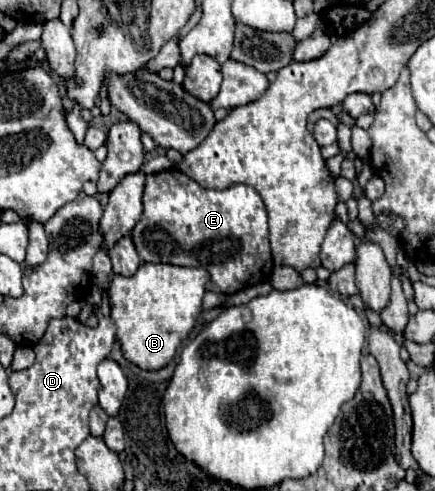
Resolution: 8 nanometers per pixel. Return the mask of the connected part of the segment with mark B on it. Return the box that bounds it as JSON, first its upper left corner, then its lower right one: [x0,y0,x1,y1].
[107,263,209,371]

